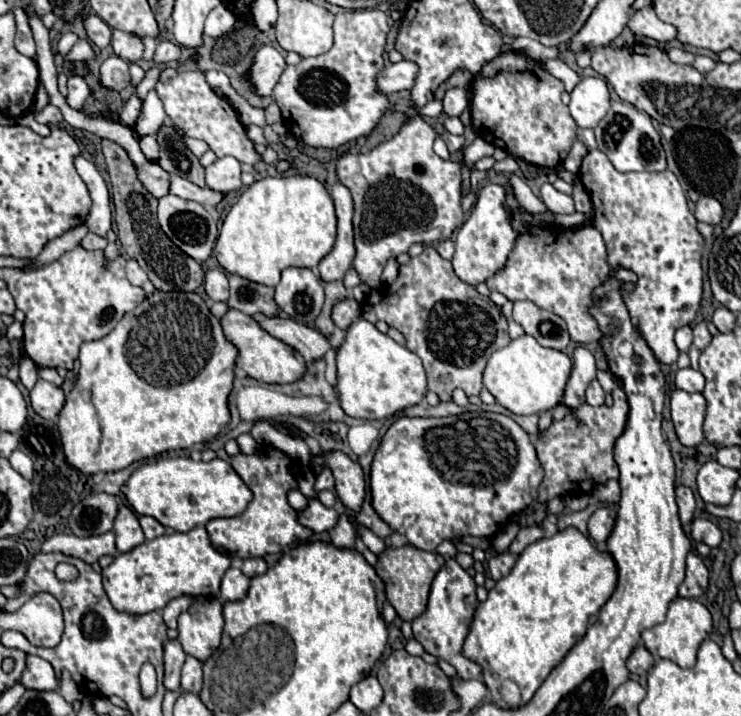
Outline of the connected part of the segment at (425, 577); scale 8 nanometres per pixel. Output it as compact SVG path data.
M402 546L402 548L386 548L382 554L378 554L378 562L374 566L376 574L382 578L386 586L386 598L396 608L398 616L402 620L414 620L420 616L426 608L430 584L436 576L436 572L442 568L444 558L436 552L424 552L414 546Z

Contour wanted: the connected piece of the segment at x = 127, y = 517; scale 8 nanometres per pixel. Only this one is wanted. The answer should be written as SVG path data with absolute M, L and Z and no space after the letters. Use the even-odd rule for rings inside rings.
M122 506L118 510L118 516L114 520L114 534L116 534L118 552L128 552L130 548L144 542L144 532L138 524L138 518L128 506Z

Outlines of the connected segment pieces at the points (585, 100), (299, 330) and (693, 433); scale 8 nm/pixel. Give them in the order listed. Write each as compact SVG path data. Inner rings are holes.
M582 78L570 92L570 116L580 128L596 128L610 108L610 94L606 80Z
M254 314L252 316L270 336L278 338L280 342L288 344L294 348L306 362L312 362L316 358L322 358L326 350L330 348L328 340L314 328L298 324L290 318L280 318L280 316L262 316Z
M672 390L670 410L672 410L672 422L678 440L684 446L698 446L704 440L702 434L702 422L706 414L704 396L698 392L690 394L684 390Z

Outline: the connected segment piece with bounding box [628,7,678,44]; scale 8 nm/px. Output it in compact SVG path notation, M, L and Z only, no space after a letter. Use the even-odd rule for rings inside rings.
M645 7L634 12L634 16L628 22L628 28L638 36L646 36L646 38L658 40L662 44L672 42L678 36L678 30L672 24L658 20L658 16L652 7Z

